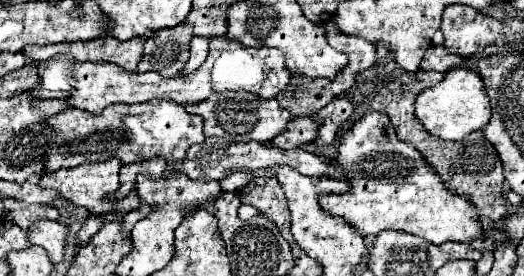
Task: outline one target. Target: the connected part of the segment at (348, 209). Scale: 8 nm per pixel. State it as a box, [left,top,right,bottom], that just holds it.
[320,112,484,244]

